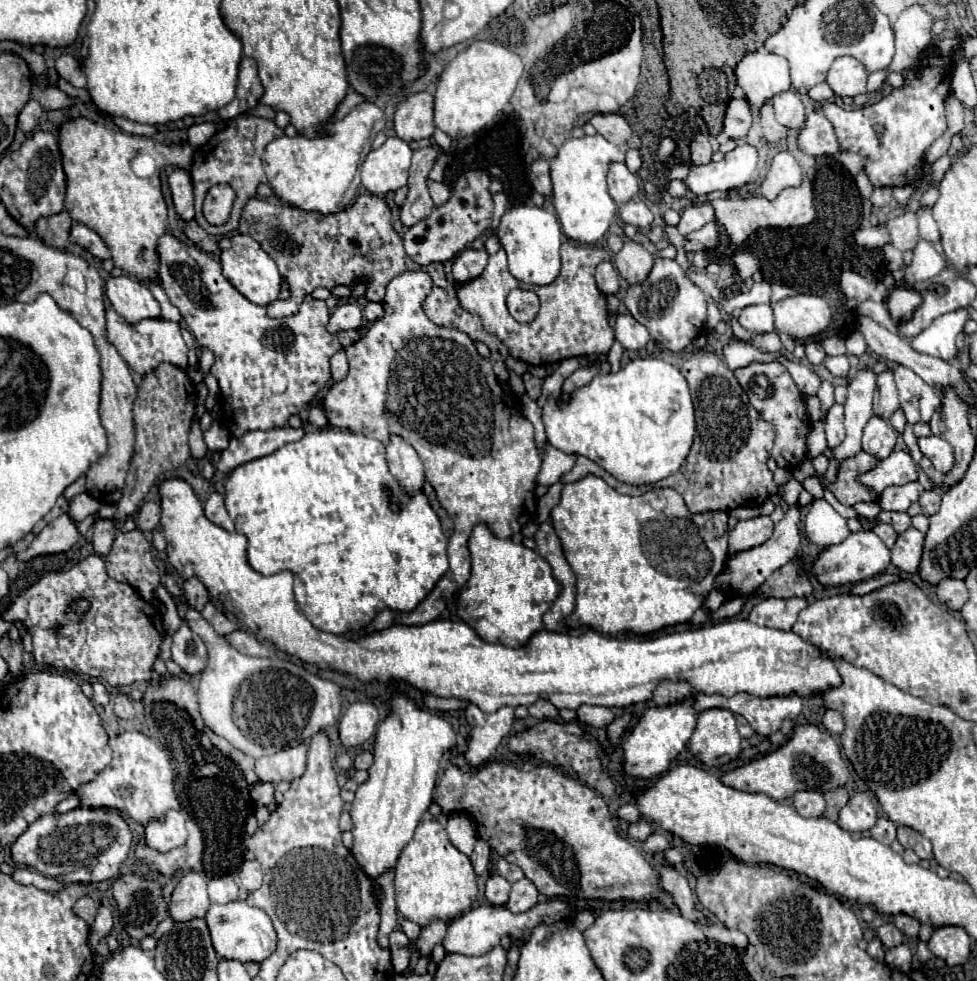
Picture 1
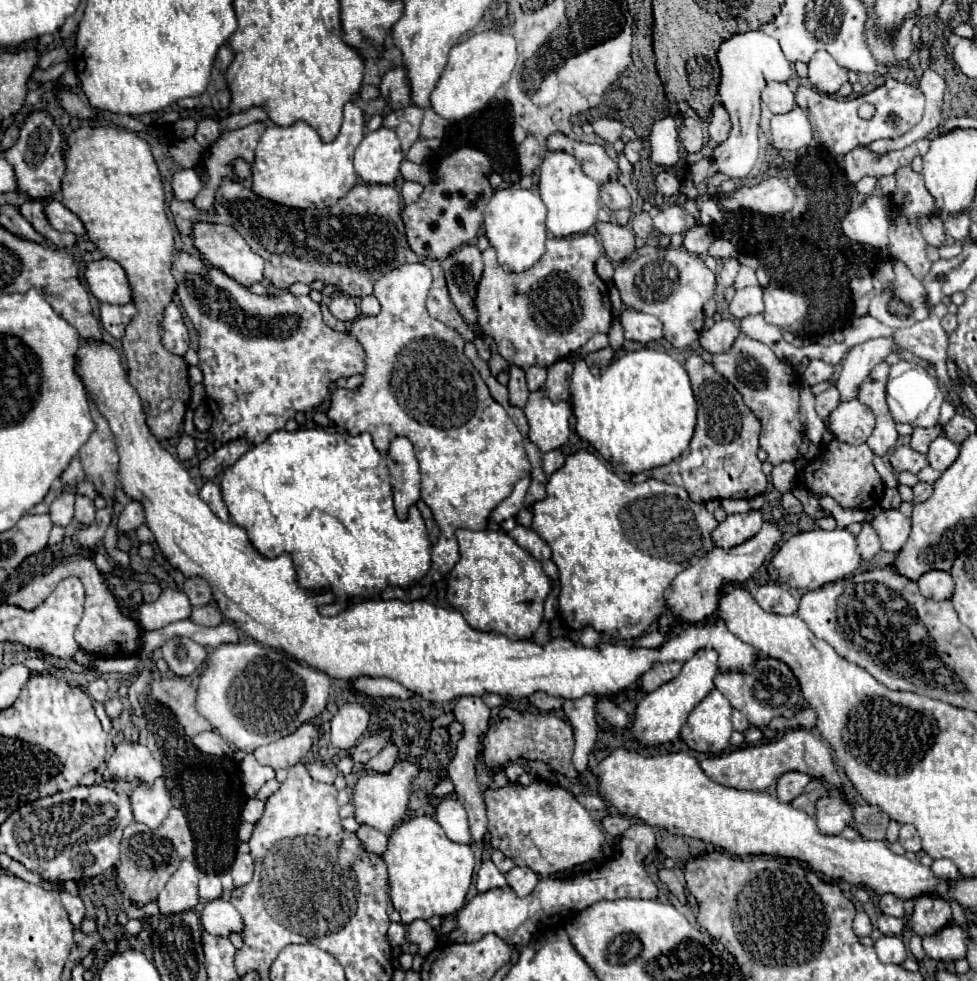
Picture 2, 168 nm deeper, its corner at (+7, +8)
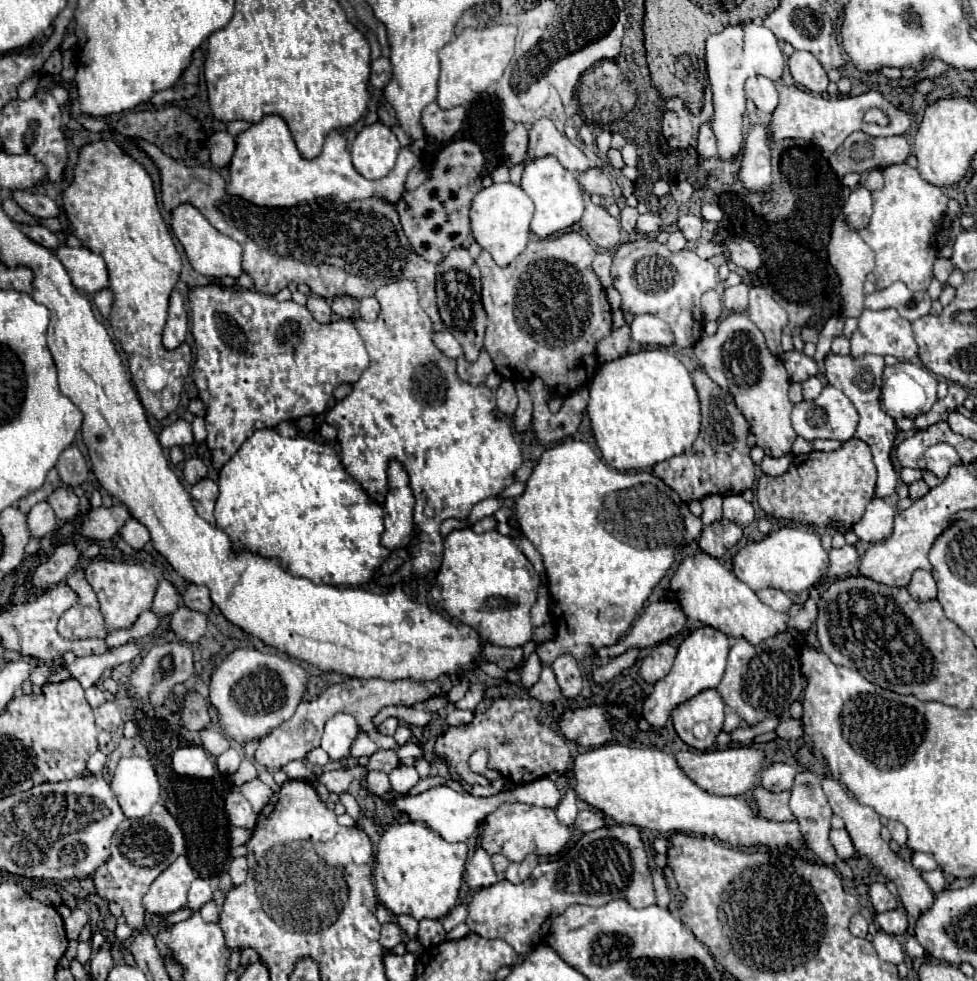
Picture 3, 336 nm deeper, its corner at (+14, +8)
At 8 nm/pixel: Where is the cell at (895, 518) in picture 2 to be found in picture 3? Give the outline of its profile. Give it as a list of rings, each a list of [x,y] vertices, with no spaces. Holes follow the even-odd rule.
[[[873,498],[861,520],[853,524],[853,532],[861,542],[877,544],[887,540],[893,534],[893,522],[895,522],[895,508],[889,506],[883,498]]]

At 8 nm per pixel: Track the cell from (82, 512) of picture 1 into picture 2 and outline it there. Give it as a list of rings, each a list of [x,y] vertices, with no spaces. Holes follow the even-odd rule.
[[[70,490],[62,492],[52,504],[48,512],[52,524],[56,526],[68,526],[74,518],[74,494]]]

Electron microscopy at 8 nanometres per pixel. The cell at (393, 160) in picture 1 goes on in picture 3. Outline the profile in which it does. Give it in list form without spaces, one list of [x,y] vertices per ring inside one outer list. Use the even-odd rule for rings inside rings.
[[[375,122],[357,134],[351,146],[353,166],[367,180],[385,178],[393,170],[399,150],[399,140],[391,128]]]

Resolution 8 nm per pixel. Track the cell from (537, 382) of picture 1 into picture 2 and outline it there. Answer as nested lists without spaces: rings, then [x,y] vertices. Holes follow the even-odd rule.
[[[512,366],[510,372],[510,382],[508,382],[508,392],[510,392],[510,404],[512,406],[520,406],[524,408],[526,400],[528,400],[528,388],[526,388],[526,376],[524,376],[524,370],[522,368],[516,368]]]

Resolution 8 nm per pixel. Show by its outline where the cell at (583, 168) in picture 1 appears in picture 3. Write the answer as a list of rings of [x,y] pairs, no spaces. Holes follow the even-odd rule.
[[[543,156],[543,158],[535,158],[535,160],[527,162],[525,170],[523,170],[521,188],[535,202],[535,214],[533,214],[533,220],[531,220],[531,230],[539,238],[547,238],[555,232],[567,230],[573,224],[577,224],[583,216],[583,208],[585,208],[583,188],[577,180],[577,174],[565,170],[559,164],[559,160],[553,158],[553,156]]]

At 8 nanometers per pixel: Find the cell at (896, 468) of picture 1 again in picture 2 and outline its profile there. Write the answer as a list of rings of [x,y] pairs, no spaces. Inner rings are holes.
[[[900,446],[894,450],[894,454],[890,456],[890,464],[894,466],[894,470],[902,472],[902,470],[910,470],[914,474],[918,474],[922,468],[928,466],[926,454],[912,450],[910,446]]]

